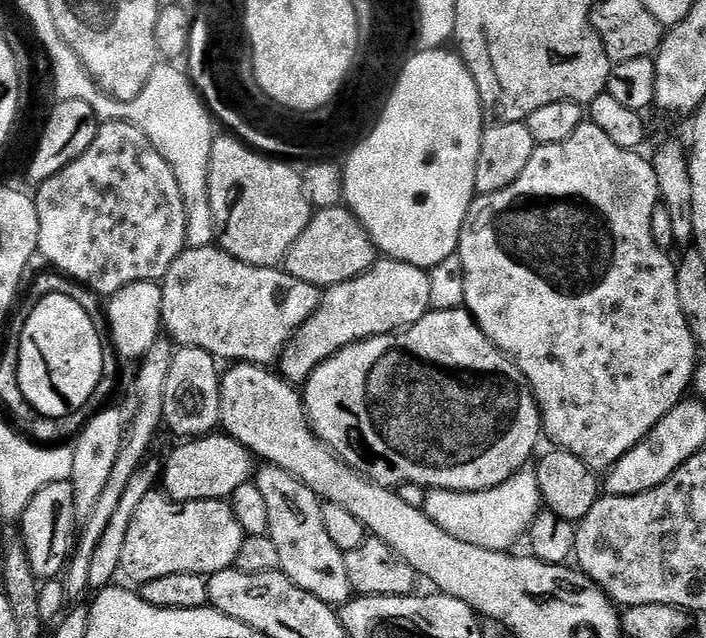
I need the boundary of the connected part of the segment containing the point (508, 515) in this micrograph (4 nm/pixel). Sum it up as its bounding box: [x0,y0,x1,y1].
[424,472,540,551]

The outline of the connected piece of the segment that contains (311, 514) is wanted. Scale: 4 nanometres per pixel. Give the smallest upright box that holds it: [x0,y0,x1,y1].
[254,463,354,606]

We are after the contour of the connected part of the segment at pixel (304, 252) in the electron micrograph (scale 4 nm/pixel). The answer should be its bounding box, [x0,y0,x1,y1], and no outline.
[283,207,378,290]

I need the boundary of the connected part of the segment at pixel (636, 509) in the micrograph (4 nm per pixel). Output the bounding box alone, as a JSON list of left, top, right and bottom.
[574,489,658,609]

